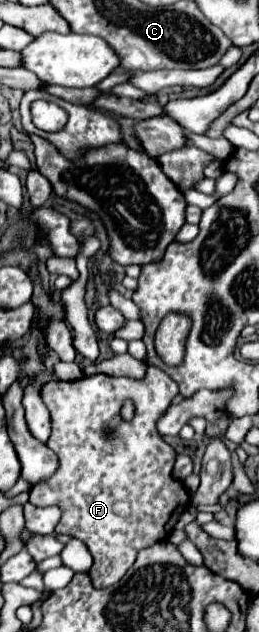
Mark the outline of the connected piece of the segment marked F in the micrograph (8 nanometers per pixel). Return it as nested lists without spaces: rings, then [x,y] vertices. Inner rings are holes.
[[[149,366],[147,374],[139,380],[127,376],[109,378],[105,374],[95,374],[73,382],[51,380],[41,388],[43,404],[51,414],[51,436],[47,446],[57,454],[59,468],[51,478],[37,482],[31,488],[29,502],[35,506],[61,508],[63,516],[55,530],[79,538],[87,544],[89,552],[93,554],[89,576],[95,588],[107,588],[119,582],[119,578],[123,578],[123,574],[133,566],[137,552],[165,540],[165,536],[173,530],[179,514],[189,504],[189,494],[183,482],[171,476],[177,454],[157,432],[157,420],[167,412],[175,394],[179,394],[179,386],[155,366]],[[125,398],[131,398],[137,406],[135,418],[131,422],[125,422],[119,414],[121,402]],[[105,428],[115,430],[113,440],[103,436]]]

